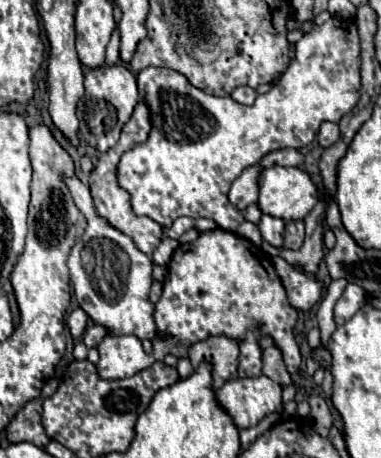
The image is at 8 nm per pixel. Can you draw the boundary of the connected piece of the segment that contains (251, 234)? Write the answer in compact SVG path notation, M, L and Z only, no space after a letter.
M243 222L241 226L239 226L239 230L237 230L237 234L239 236L243 236L243 238L247 238L247 240L251 240L255 246L261 246L261 242L263 242L263 238L261 238L261 232L259 232L259 228L255 226L255 224L251 224L251 222Z

